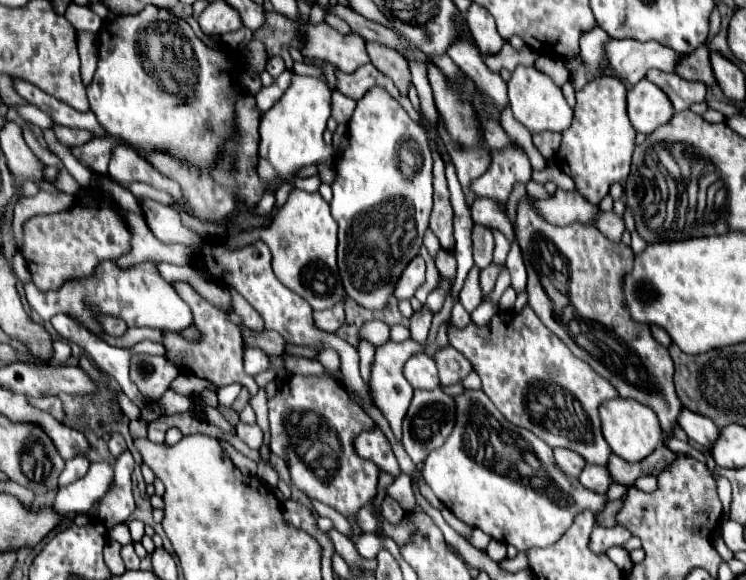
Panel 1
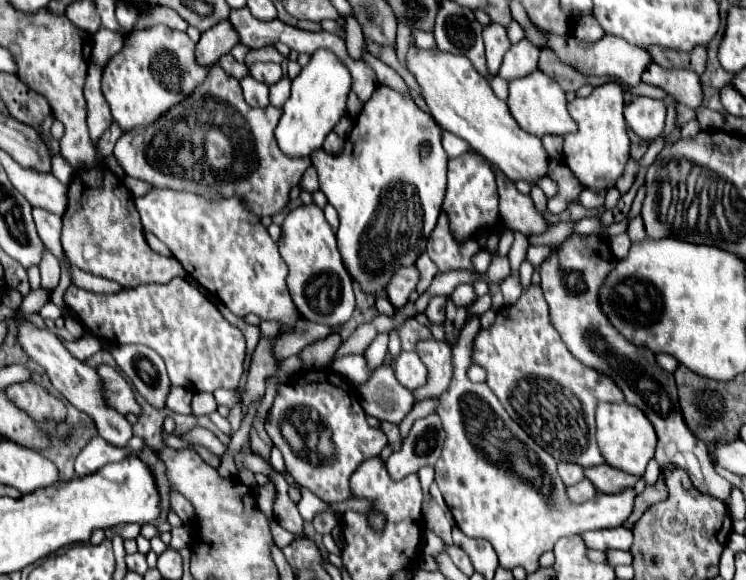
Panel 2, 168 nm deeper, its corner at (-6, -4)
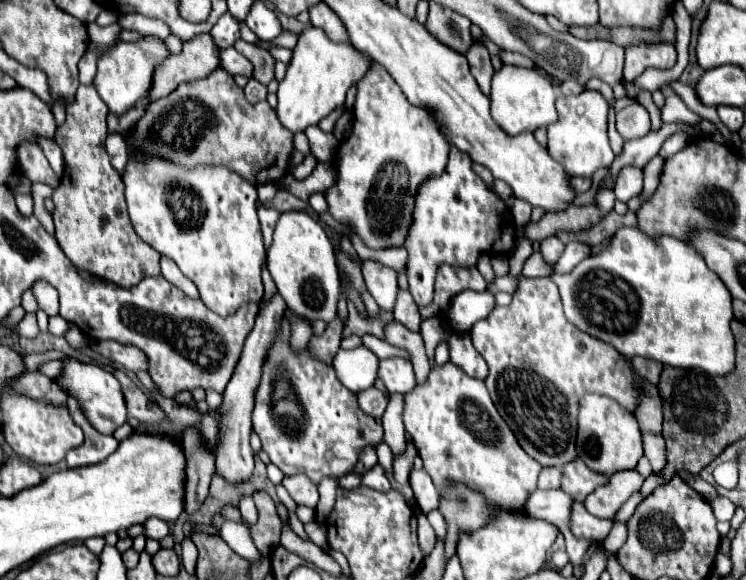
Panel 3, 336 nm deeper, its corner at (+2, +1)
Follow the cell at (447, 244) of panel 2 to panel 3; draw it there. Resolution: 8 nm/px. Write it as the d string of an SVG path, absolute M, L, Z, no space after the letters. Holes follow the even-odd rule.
M440 266L438 274L436 274L436 294L434 294L434 302L428 308L420 308L422 318L430 318L430 316L442 316L446 318L448 312L448 304L450 298L462 290L476 290L476 292L484 292L486 290L486 280L480 276L480 272L476 270L476 266Z

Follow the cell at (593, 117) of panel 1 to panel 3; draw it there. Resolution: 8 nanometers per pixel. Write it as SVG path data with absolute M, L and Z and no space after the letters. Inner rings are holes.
M584 90L578 96L560 96L556 100L558 122L548 126L548 152L560 162L570 176L592 178L596 170L606 168L614 160L614 152L608 142L608 102L596 90Z

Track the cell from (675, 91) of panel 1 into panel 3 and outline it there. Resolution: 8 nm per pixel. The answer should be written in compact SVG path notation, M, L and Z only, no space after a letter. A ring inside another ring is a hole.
M648 44L648 46L632 46L626 48L626 64L624 78L628 82L636 80L646 68L672 68L676 64L676 50L672 44Z

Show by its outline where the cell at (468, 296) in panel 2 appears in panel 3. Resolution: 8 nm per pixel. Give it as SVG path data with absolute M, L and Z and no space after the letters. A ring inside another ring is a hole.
M466 290L464 294L456 294L450 302L448 310L448 324L454 332L470 330L474 322L488 316L494 308L494 296L490 292L476 294L474 290Z

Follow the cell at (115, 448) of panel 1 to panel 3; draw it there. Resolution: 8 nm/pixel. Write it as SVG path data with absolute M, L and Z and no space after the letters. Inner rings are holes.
M64 356L62 364L64 364L64 368L56 376L56 384L60 386L60 390L66 396L72 396L72 398L76 398L80 402L80 408L84 410L84 416L88 418L88 422L92 422L92 426L96 430L100 430L102 434L112 434L118 426L122 426L128 420L120 384L110 372L106 372L104 368L100 368L96 364L80 362L80 360L72 358L72 356Z

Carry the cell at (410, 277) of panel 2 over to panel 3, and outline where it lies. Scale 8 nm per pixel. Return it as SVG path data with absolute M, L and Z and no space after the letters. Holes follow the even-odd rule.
M372 260L362 262L362 274L366 280L368 292L378 302L378 306L382 310L392 310L392 306L396 304L396 294L400 290L398 274L392 268L380 262L372 262Z

